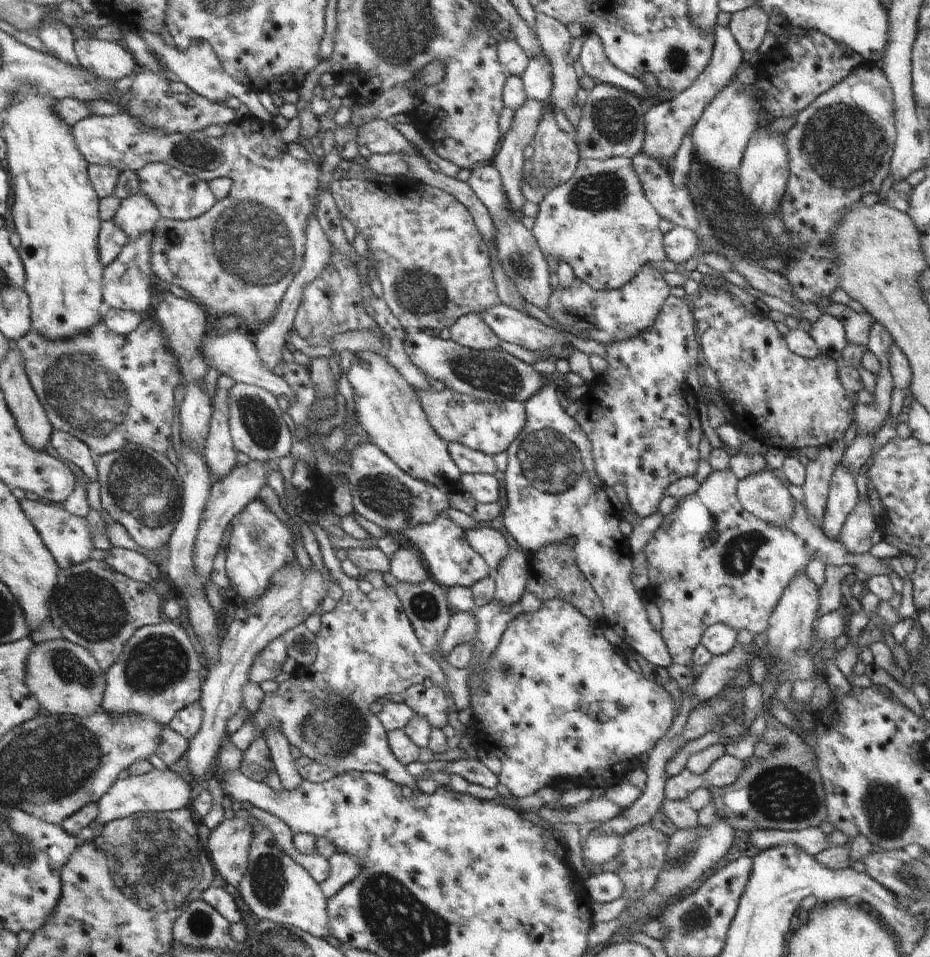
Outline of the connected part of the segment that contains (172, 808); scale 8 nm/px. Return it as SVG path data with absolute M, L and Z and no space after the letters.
M153 770L151 774L145 776L129 776L129 778L119 778L119 782L115 782L115 786L111 788L109 794L105 794L99 802L97 802L97 818L95 824L97 826L105 826L111 824L115 820L125 820L131 818L135 814L165 814L165 812L179 812L183 808L191 806L191 798L193 798L193 786L185 782L185 778L181 778L179 774L167 770Z

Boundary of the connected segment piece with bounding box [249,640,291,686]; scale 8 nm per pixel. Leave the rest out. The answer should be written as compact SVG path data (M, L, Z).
M283 640L271 642L271 646L253 664L251 674L249 674L251 682L255 682L259 686L261 686L261 682L275 682L275 678L283 672L283 664L287 658L291 658L287 654L287 644Z

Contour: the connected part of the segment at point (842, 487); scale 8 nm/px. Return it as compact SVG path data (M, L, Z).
M837 462L831 470L831 478L829 478L829 492L827 492L827 508L823 514L823 526L821 532L827 538L835 538L839 526L843 524L843 520L851 514L851 510L859 504L857 502L857 484L855 484L855 476L851 474L843 462Z

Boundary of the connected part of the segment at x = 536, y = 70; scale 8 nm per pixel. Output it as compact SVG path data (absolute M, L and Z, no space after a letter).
M545 56L533 58L521 78L525 84L527 98L541 102L541 104L547 102L549 98L553 98L553 88L555 88L553 66L549 64L549 60Z

